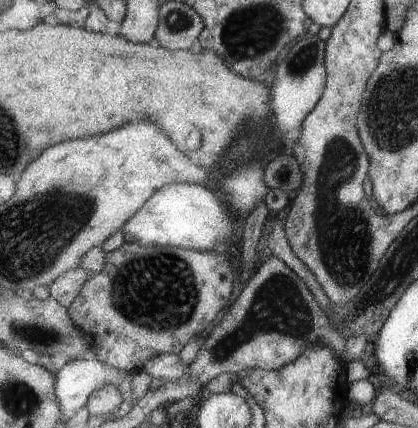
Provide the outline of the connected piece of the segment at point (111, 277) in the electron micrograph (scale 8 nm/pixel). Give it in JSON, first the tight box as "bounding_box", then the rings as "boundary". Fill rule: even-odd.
{"bounding_box":[69,241,236,373],"boundary":[[[126,241],[119,249],[108,251],[106,253],[106,266],[85,282],[83,289],[75,298],[75,301],[69,306],[71,317],[75,323],[81,328],[82,332],[92,336],[95,345],[91,348],[91,355],[100,357],[102,361],[106,361],[110,365],[117,367],[125,372],[135,373],[143,370],[146,363],[155,356],[161,354],[180,354],[184,350],[184,346],[200,332],[206,332],[210,326],[213,326],[220,319],[224,311],[228,309],[234,296],[234,282],[236,282],[236,274],[232,272],[230,260],[224,254],[216,254],[218,251],[199,251],[196,249],[187,249],[175,246],[158,246],[149,244],[141,245],[140,243]]]}

